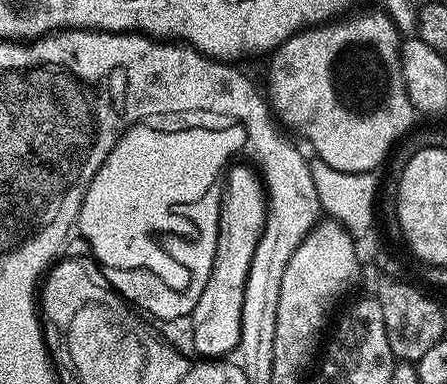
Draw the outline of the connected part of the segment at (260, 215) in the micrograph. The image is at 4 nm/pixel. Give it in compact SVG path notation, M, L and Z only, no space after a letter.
M233 164L227 170L226 180L222 185L222 200L220 203L220 222L216 236L214 263L210 271L210 279L206 283L202 295L192 308L190 324L192 324L192 345L201 353L204 359L224 359L232 348L240 345L240 328L242 327L242 311L244 298L249 292L248 276L260 236L264 234L266 220L266 190L255 168L247 169L244 165Z

